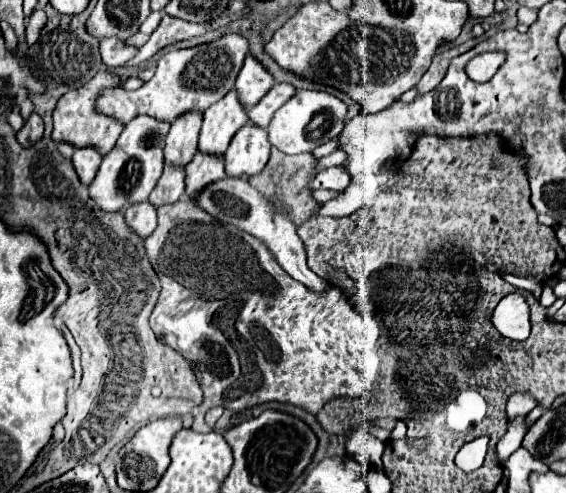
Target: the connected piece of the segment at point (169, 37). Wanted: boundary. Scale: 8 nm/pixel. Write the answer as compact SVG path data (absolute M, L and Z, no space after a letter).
M166 16L162 18L160 26L154 30L154 34L150 36L150 40L138 50L138 54L128 60L128 64L132 66L138 66L146 60L150 60L158 50L174 44L174 42L180 42L180 40L190 40L190 38L196 38L196 36L202 36L206 34L208 30L204 26L198 26L198 24L190 24L186 20L180 20L180 18L172 18L172 16Z

